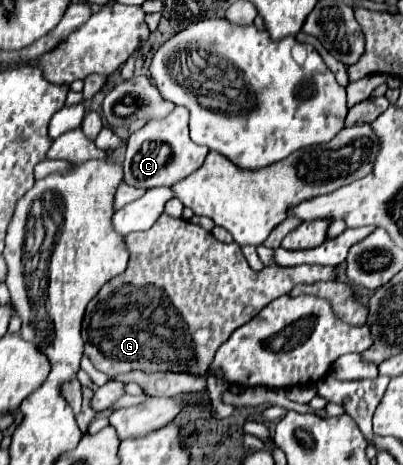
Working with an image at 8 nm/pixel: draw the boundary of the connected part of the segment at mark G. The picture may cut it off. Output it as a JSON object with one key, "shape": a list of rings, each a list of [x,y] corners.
{"shape":[[[163,213],[151,229],[125,235],[125,245],[129,251],[127,269],[101,287],[93,301],[89,301],[83,319],[85,355],[109,377],[117,377],[131,369],[147,373],[189,371],[203,375],[207,373],[215,351],[231,331],[251,321],[267,303],[271,303],[271,299],[289,293],[301,283],[335,279],[333,267],[321,265],[265,267],[253,271],[237,243],[221,243],[207,229],[185,219],[175,219],[167,213]]]}

